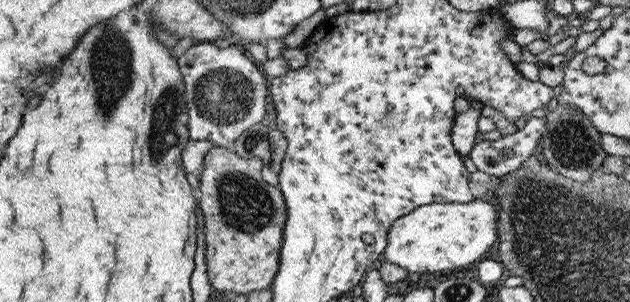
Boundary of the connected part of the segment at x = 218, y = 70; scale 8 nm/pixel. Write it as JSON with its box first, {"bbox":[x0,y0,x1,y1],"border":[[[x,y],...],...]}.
{"bbox":[177,42,268,149],"border":[[[207,42],[187,45],[177,54],[177,61],[187,89],[187,127],[191,140],[211,141],[215,147],[232,149],[233,143],[245,130],[261,124],[267,113],[268,79],[245,56],[243,49],[233,44],[219,48],[215,43]]]}

